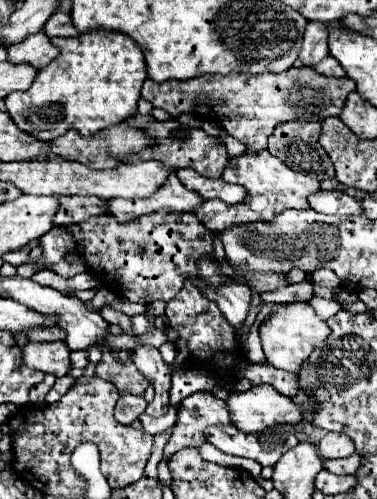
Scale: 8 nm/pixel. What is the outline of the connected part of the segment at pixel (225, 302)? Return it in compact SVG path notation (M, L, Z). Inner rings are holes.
M241 283L221 285L221 289L217 289L217 293L209 293L209 297L217 301L225 319L235 329L245 327L245 319L251 309L251 289L247 285L241 285Z

